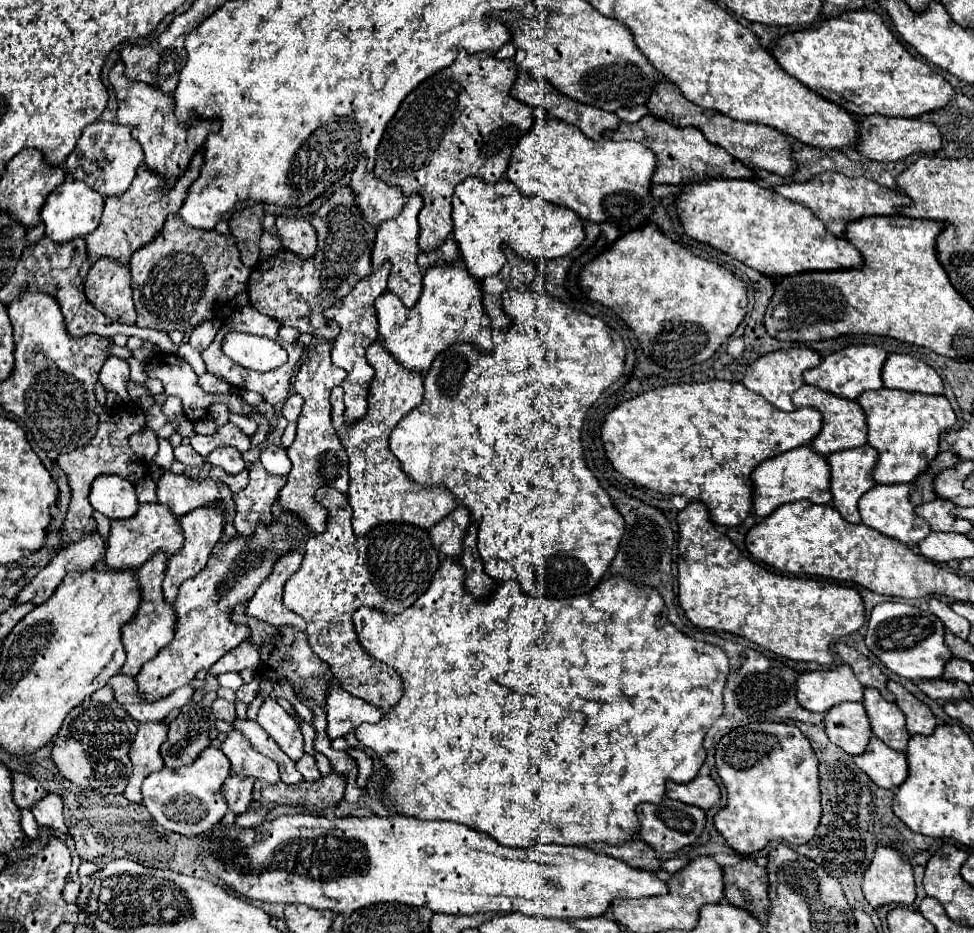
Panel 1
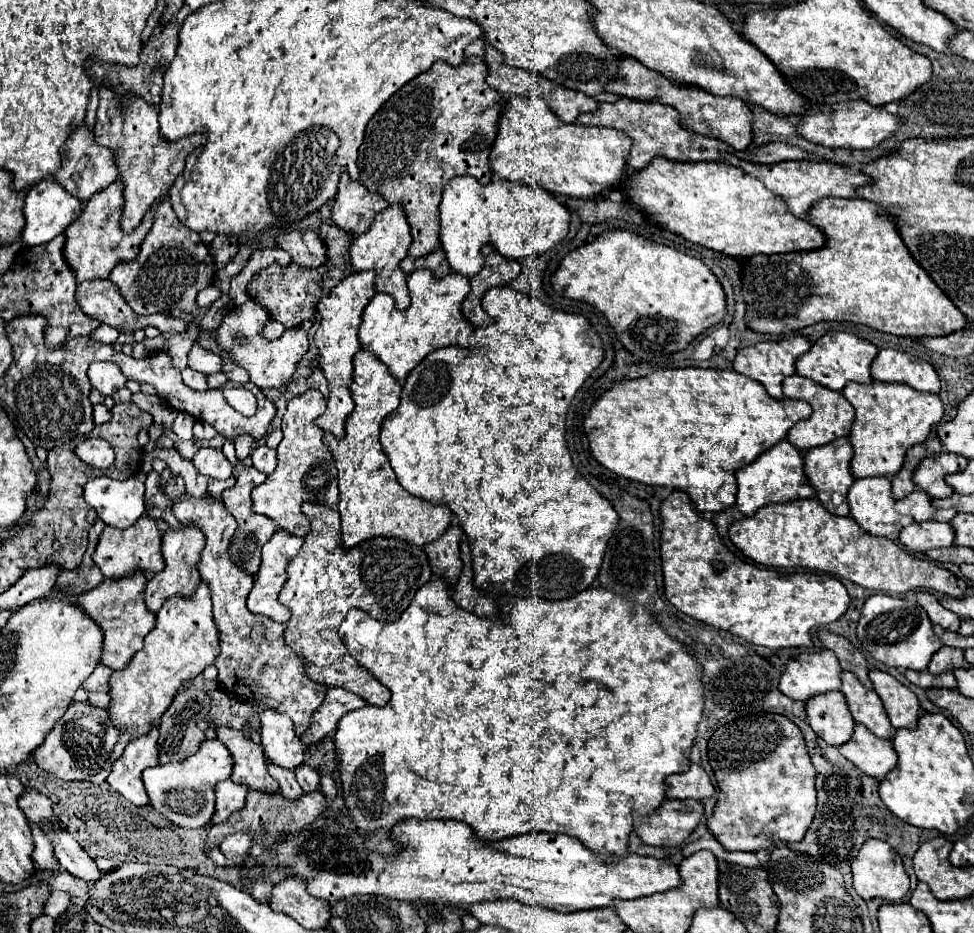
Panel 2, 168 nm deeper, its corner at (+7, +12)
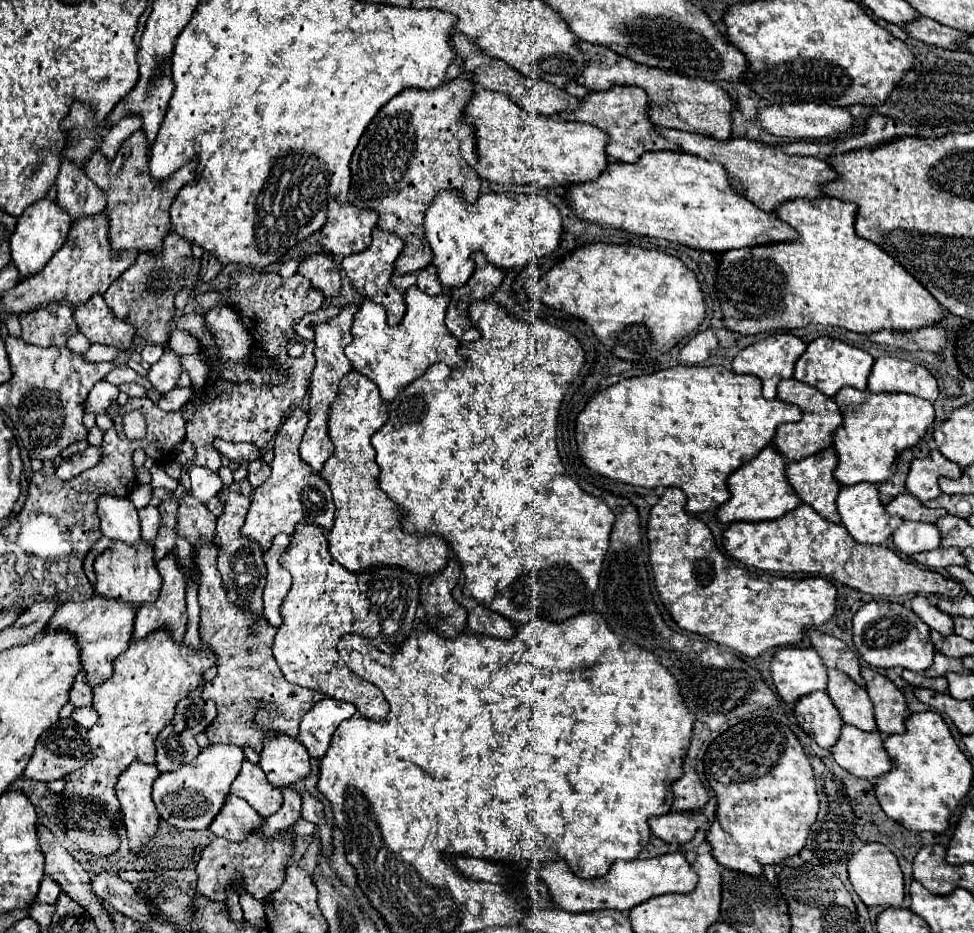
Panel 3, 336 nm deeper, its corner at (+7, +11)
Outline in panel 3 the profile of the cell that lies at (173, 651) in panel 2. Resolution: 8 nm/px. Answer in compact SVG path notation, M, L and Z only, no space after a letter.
M153 632L153 636L149 636L149 640L143 640L141 644L131 644L115 660L113 676L107 682L103 682L101 686L93 688L93 708L99 714L97 724L87 732L93 760L87 762L77 772L63 776L65 790L59 794L63 800L59 802L59 808L57 808L57 812L61 814L59 822L65 826L65 830L71 834L79 834L79 840L77 838L73 840L77 850L81 850L85 854L93 854L97 858L113 856L119 850L121 840L115 834L115 828L121 824L123 812L121 812L117 796L115 796L117 778L135 760L139 760L143 764L155 764L155 738L173 720L177 702L199 686L199 682L203 680L203 670L207 670L209 666L215 666L215 660L213 660L213 654L205 646L199 652L193 652L185 644L181 644L181 646L173 644L169 640L169 632Z

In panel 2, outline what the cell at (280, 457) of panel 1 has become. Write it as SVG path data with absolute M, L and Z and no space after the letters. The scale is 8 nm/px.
M267 445L255 447L251 459L253 459L253 467L259 469L259 471L263 471L263 473L267 473L267 475L273 473L275 467L277 467L277 451L271 449L271 447L267 447Z

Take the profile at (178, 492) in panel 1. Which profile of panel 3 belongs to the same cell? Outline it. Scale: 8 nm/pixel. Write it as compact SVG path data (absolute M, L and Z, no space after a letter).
M201 544L201 548L197 548L197 564L201 572L199 634L201 642L217 658L217 676L207 682L201 692L201 698L211 698L217 704L217 718L209 724L209 728L205 728L207 738L211 742L253 748L257 754L263 750L265 740L273 732L297 738L301 718L323 696L319 692L305 690L297 684L287 682L271 652L275 628L261 618L255 622L245 610L229 604L221 574L217 572L215 544Z

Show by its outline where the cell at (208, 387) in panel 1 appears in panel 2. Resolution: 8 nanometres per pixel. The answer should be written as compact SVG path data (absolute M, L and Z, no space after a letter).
M183 369L183 381L185 385L189 387L195 387L197 391L205 391L209 385L207 385L207 375L205 373L199 373L199 371L193 371L193 369Z

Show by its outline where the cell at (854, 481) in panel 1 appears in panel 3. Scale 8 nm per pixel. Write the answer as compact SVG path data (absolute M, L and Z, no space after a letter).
M833 448L817 452L799 462L787 462L785 476L793 486L795 494L801 502L809 504L819 516L837 524L841 522L835 500L839 492L839 484L833 478L833 470L837 466L837 458Z

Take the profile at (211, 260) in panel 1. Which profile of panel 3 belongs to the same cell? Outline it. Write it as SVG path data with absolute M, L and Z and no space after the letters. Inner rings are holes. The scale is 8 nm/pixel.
M169 232L161 256L157 256L157 260L153 260L153 256L137 256L135 264L109 286L103 298L119 320L135 328L135 334L139 338L165 346L169 342L171 322L175 316L175 304L173 304L175 294L183 286L193 288L197 280L199 280L199 266L197 260L191 256L191 246L185 244L185 240L181 240L181 236L177 236L175 232ZM187 264L193 264L193 270L189 276L183 276Z

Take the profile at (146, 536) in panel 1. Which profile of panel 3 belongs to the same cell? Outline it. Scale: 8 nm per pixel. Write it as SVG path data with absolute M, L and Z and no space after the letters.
M143 540L133 544L133 548L129 548L127 544L113 542L113 550L107 550L95 560L95 574L97 574L97 582L95 582L97 596L131 602L137 608L141 604L153 604L159 596L161 576L153 562L153 548L149 548Z

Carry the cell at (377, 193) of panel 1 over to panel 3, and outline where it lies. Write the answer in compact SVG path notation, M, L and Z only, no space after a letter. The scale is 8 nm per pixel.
M331 200L327 206L327 224L321 230L317 244L323 252L337 254L337 256L351 256L363 252L371 244L371 230L375 228L375 224L377 224L377 212L359 210L353 208L351 204L337 204L335 200Z

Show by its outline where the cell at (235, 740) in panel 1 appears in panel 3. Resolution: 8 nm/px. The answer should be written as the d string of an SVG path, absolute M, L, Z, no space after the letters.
M247 760L243 762L239 776L231 784L231 794L247 800L263 818L275 814L277 808L281 808L283 804L281 790L273 788L265 780L265 774L261 772L261 768Z

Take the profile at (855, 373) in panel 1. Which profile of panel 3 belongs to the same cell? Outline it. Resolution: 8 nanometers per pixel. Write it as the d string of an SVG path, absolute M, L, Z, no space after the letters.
M821 336L821 338L813 340L807 346L805 354L797 360L793 378L803 382L803 384L809 384L809 386L821 390L825 396L833 398L845 386L865 390L871 366L873 366L873 356L869 356L867 352L863 352L863 350L859 350L855 346L849 346L849 344L841 342L841 340Z

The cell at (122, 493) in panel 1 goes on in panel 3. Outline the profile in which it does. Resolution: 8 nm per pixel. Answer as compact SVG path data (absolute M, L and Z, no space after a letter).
M101 496L97 502L97 512L101 518L101 532L111 540L125 542L129 546L137 544L141 538L137 510L129 498Z

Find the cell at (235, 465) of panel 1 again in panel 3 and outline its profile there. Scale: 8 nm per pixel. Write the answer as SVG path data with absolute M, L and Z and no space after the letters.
M191 468L189 478L191 478L191 496L201 504L207 504L221 490L219 474L209 472L207 468Z

